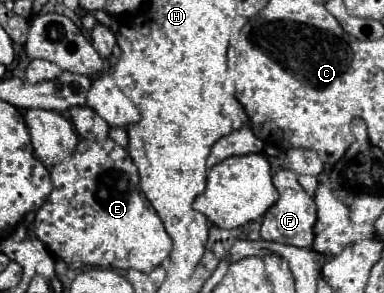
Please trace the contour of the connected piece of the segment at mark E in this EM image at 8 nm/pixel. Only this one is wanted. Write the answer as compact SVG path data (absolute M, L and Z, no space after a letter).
M79 139L75 151L67 161L51 167L53 191L41 205L35 217L35 235L41 239L53 257L71 263L69 267L111 267L111 269L137 269L147 273L169 257L173 241L163 229L163 223L155 209L143 199L139 185L139 171L129 157L127 149L113 139L89 141Z

